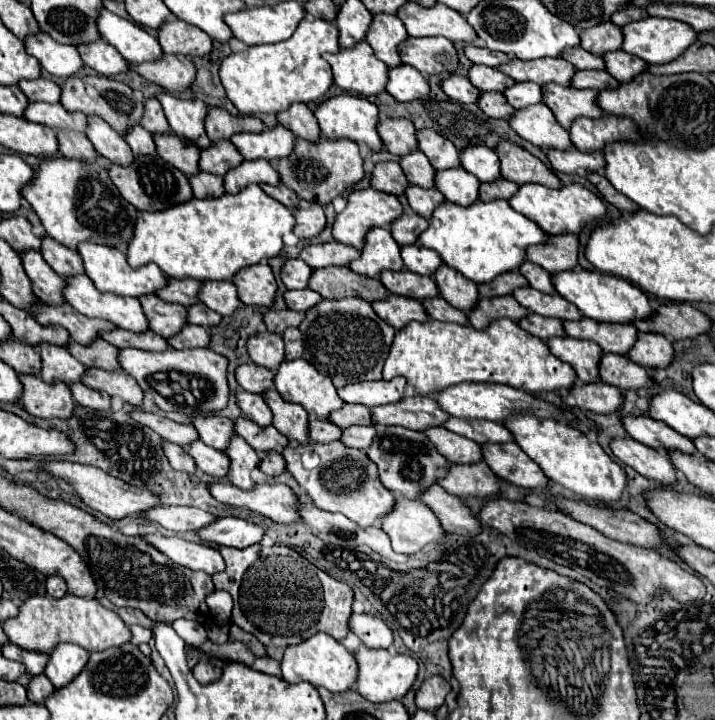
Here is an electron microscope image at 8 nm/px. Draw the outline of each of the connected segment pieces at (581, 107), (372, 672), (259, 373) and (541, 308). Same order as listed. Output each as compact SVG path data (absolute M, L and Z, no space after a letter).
M546 83L542 85L542 101L566 129L570 129L570 123L576 117L602 117L594 89L574 89L558 83Z
M360 645L358 651L354 653L354 657L358 663L356 691L372 703L384 703L390 699L400 699L410 691L410 687L416 681L418 663L410 655L400 655L400 653L390 653L388 649L370 649L366 645Z
M244 363L240 365L236 371L236 381L240 387L244 387L246 391L250 393L262 393L266 387L272 387L272 379L274 379L274 373L266 367L260 367L260 365L254 365L254 363Z
M522 287L522 289L514 291L512 295L530 313L538 313L538 315L544 315L544 317L556 317L560 321L582 319L582 313L572 303L568 303L566 299L562 299L556 293L548 295L548 293L536 291L532 287Z

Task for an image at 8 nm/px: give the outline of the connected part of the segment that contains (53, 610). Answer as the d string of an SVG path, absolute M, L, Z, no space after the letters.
M66 593L60 599L52 599L46 595L34 595L26 599L18 609L20 613L16 617L6 619L2 627L12 643L28 651L48 653L62 641L76 643L84 647L86 651L104 651L110 647L124 645L132 637L128 625L114 611L102 607L96 599L76 597L72 593Z

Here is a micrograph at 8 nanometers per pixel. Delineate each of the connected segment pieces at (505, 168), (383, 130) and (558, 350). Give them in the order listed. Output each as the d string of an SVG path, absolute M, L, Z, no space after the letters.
M500 141L496 147L496 153L500 157L500 173L502 177L522 185L522 183L540 183L552 189L560 187L560 179L534 155L530 155L526 149L510 143Z
M386 119L386 121L378 121L378 135L382 139L382 143L386 145L386 149L392 155L406 155L410 153L410 149L418 147L416 141L416 129L410 123L410 119Z
M564 335L564 337L550 337L544 343L548 345L550 353L554 353L554 357L568 363L576 371L576 377L580 377L582 383L600 381L598 363L602 357L602 349L594 341Z

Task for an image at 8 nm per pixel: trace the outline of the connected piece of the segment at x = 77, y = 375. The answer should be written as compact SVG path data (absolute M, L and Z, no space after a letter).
M38 343L40 357L42 357L42 371L40 377L46 383L52 383L56 379L70 383L80 381L84 375L84 365L76 361L66 347L52 345L52 343Z

